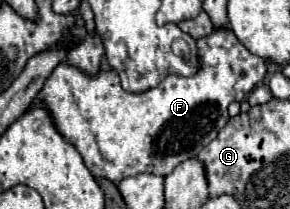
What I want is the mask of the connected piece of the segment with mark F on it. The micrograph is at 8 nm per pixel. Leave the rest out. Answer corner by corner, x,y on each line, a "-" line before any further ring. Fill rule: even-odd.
216,29
214,33
198,39
198,55
200,55
200,71
194,77
168,75
166,79
160,81
158,87
148,89
144,93
124,91
116,71
100,71
96,77
88,77
76,67
60,63
46,79
44,87
32,101
30,109
38,103
44,105
58,133
78,149
78,153
84,157
88,171
94,177
100,177
100,167
98,167
100,159
106,159
116,167
118,177
106,177
112,183
120,183
122,179
138,173
154,173
166,177
176,165
184,163
186,159
194,159
218,135
218,131
230,119
228,105
232,101
242,101
254,89
254,85
262,81
266,75
266,61
258,55
252,55
236,39
232,31

